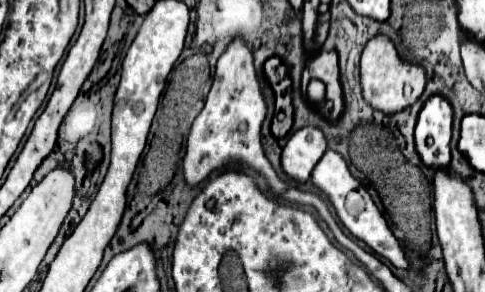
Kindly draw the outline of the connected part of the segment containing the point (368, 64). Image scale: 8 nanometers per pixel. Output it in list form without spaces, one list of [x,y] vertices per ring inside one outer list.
[[[375,36],[367,42],[361,54],[361,90],[363,100],[369,106],[385,116],[393,116],[419,100],[425,90],[425,70],[421,66],[403,62],[387,36]]]

